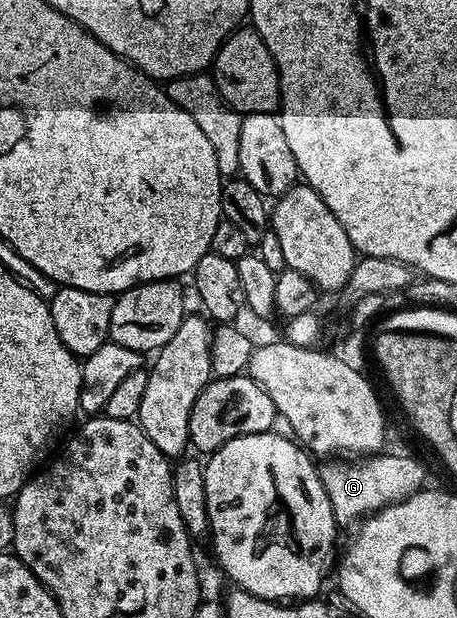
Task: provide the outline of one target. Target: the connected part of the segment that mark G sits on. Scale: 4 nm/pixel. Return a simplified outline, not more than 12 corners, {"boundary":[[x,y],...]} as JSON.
{"boundary":[[385,451],[319,467],[336,524],[424,488],[415,457]]}

